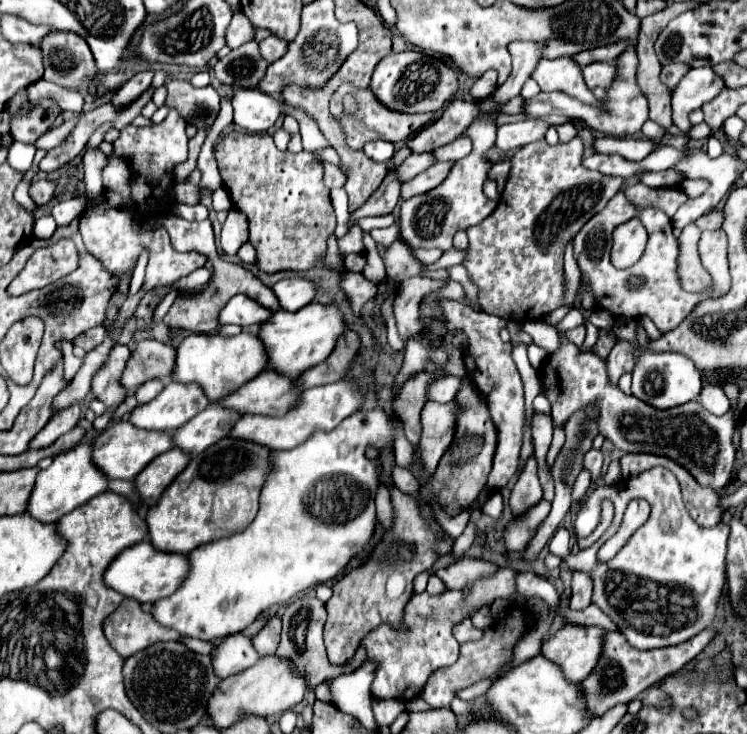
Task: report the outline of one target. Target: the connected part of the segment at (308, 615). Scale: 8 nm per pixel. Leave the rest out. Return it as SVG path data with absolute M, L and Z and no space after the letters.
M314 595L298 597L296 601L292 601L286 607L284 617L282 617L282 641L278 645L276 655L294 663L294 667L290 667L290 671L294 675L300 675L302 679L306 679L308 687L316 687L318 683L326 681L328 677L338 677L351 673L366 659L366 649L359 648L347 665L332 665L326 657L326 647L324 647L324 641L322 641L324 623L326 623L324 603L318 601Z

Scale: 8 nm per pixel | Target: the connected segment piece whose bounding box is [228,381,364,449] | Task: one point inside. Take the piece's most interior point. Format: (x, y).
(324, 407)

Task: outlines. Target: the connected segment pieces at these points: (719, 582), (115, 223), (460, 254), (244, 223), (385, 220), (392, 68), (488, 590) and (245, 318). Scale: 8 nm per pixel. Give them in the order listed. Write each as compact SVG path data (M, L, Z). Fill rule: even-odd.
M652 467L638 477L614 487L592 489L580 507L576 528L580 528L580 522L594 519L594 513L598 515L602 499L610 499L615 509L612 524L603 536L590 548L574 555L570 553L570 533L566 529L558 529L548 545L550 553L560 559L568 559L566 563L572 571L590 573L594 579L592 603L596 603L606 615L614 619L614 623L618 623L620 633L626 635L632 647L670 647L684 643L706 629L716 615L716 605L726 583L724 561L730 527L718 523L716 527L704 529L694 523L682 503L676 477L664 467ZM630 497L642 497L652 505L650 519L636 531L638 537L632 535L616 557L602 563L597 559L598 550L618 531Z
M170 111L160 124L146 125L146 127L128 125L122 129L120 137L112 143L112 155L128 163L132 193L128 197L122 197L116 191L104 189L100 195L88 197L78 227L86 249L104 265L106 271L120 277L114 285L116 293L128 295L130 277L138 263L138 257L144 251L148 251L146 279L142 283L142 289L138 291L138 297L142 297L146 291L154 287L162 285L170 287L180 277L190 275L192 271L204 267L206 263L206 257L198 251L188 251L188 253L176 251L170 243L164 225L150 229L152 219L158 219L170 211L168 197L174 183L174 169L176 165L188 159L186 123L182 123L182 117L176 111ZM144 185L148 185L148 193L146 197L140 197L140 193L144 193Z
M450 249L450 251L446 251L436 263L432 263L432 265L428 265L428 269L430 271L434 271L434 269L444 269L444 267L450 267L450 265L456 265L456 263L462 263L462 259L466 257L466 251L456 251L456 249Z
M230 209L228 219L222 225L222 237L220 237L224 253L236 255L246 241L248 241L248 219L238 209Z
M386 215L386 217L366 217L366 219L360 219L356 225L362 227L362 231L372 231L374 227L390 227L392 223L396 221L396 215Z
M416 51L390 53L382 59L372 75L370 89L374 97L388 109L398 113L434 113L442 109L458 91L458 75L442 61Z
M500 569L494 577L486 577L486 579L478 579L472 589L464 589L464 591L446 591L442 595L430 595L430 593L420 593L414 595L410 599L410 605L406 605L406 615L404 621L406 625L402 629L392 629L388 625L380 625L374 631L370 631L362 645L368 649L368 659L378 663L378 671L372 683L372 695L378 699L404 699L408 689L420 689L426 685L426 679L438 669L438 667L448 667L458 659L458 651L456 651L456 639L452 635L452 627L454 623L470 617L474 613L474 609L484 607L486 603L492 603L494 599L508 599L510 595L516 593L516 569Z
M234 295L234 297L224 305L224 309L220 311L218 323L220 323L220 325L234 323L234 325L246 327L246 325L264 323L264 321L268 319L268 315L270 315L270 311L266 311L262 305L254 303L250 297L246 297L246 295Z

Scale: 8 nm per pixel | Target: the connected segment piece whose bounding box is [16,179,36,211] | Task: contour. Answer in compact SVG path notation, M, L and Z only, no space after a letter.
M20 181L20 185L16 187L16 201L22 203L22 207L26 207L28 211L36 211L36 203L30 199L28 195L28 189L30 189L30 181Z

